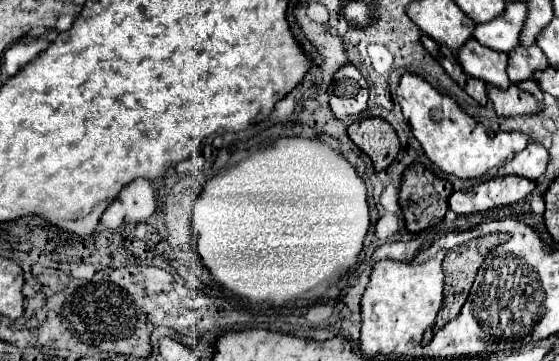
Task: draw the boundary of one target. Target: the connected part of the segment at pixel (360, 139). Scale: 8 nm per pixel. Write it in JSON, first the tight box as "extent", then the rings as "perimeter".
{"extent":[348,117,400,171],"perimeter":[[[378,117],[356,119],[348,127],[348,135],[372,159],[376,171],[386,169],[400,151],[400,141],[394,127]]]}

